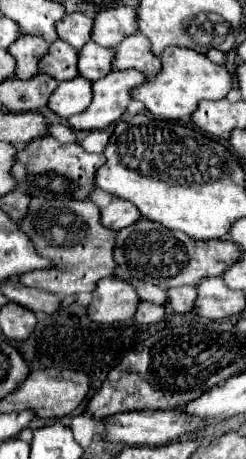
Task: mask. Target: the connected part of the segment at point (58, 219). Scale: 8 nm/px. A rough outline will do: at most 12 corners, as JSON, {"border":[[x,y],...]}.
{"border":[[34,199],[20,227],[66,297],[114,275],[116,231],[92,201]]}

